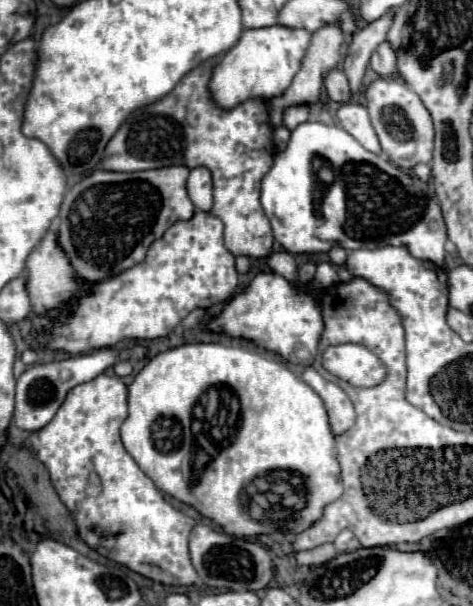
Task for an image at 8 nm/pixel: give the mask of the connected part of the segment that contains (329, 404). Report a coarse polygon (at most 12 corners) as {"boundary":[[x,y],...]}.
{"boundary":[[314,367],[302,373],[324,401],[334,435],[356,421],[348,395],[320,377]]}

